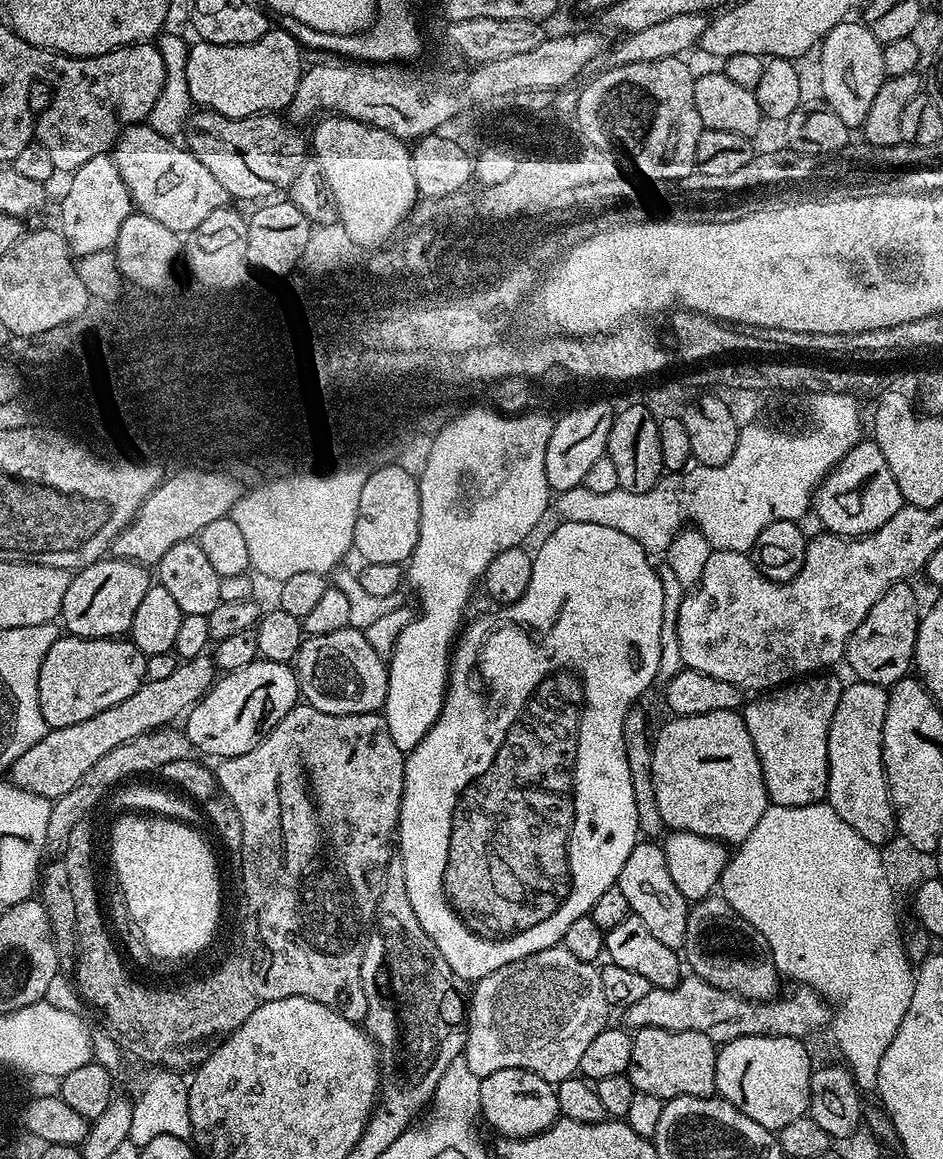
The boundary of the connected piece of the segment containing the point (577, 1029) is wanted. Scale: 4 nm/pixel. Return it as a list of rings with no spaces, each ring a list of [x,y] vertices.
[[[563,946],[539,948],[534,954],[524,956],[518,962],[510,962],[506,966],[494,970],[486,978],[475,981],[473,988],[476,989],[473,990],[472,1000],[470,996],[470,1003],[466,1008],[466,1035],[464,1037],[462,1059],[468,1063],[470,1070],[481,1078],[494,1074],[494,1070],[521,1068],[527,1072],[538,1074],[543,1080],[550,1082],[553,1086],[560,1084],[564,1080],[571,1080],[580,1071],[583,1052],[590,1047],[590,1042],[594,1042],[594,1038],[598,1038],[598,1034],[602,1034],[602,1030],[609,1027],[610,1024],[610,1020],[608,1020],[610,1005],[606,994],[602,991],[600,968],[596,964],[587,964],[578,958],[574,958],[574,954],[570,954],[570,950],[566,950]]]

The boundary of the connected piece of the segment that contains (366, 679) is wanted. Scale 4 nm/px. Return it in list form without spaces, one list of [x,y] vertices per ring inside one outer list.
[[[346,627],[334,634],[308,636],[300,645],[300,654],[294,661],[296,679],[300,681],[300,695],[310,705],[326,714],[366,714],[380,712],[386,702],[388,665],[385,657],[378,655],[361,629]]]

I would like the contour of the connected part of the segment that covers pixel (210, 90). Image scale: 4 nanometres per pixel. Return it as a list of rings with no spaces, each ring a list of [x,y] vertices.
[[[270,30],[253,44],[193,43],[186,58],[186,83],[193,105],[226,118],[276,114],[287,109],[302,75],[302,49],[288,31]]]

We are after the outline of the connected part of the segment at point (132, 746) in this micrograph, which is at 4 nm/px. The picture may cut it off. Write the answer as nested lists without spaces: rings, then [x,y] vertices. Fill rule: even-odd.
[[[172,726],[157,728],[156,731],[147,732],[138,738],[130,738],[130,742],[122,742],[122,746],[114,746],[114,750],[110,750],[110,754],[104,755],[82,777],[82,782],[78,782],[78,786],[74,786],[74,790],[70,790],[70,794],[62,794],[53,801],[50,818],[48,818],[50,831],[47,837],[47,847],[56,848],[56,850],[63,849],[64,844],[70,838],[70,830],[74,830],[74,824],[81,818],[81,813],[84,813],[84,810],[90,806],[100,805],[117,785],[139,777],[139,772],[144,772],[147,768],[163,770],[170,762],[189,759],[190,753],[193,751],[192,744],[183,731],[176,729],[175,732],[174,729],[175,727]]]

